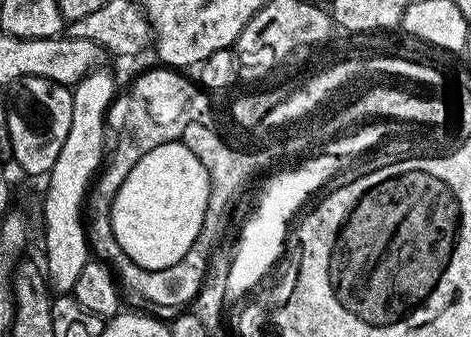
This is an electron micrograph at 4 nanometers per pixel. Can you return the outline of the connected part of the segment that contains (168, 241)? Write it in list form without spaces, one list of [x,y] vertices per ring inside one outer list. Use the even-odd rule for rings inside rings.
[[[182,140],[170,141],[161,147],[153,147],[137,161],[128,177],[121,184],[111,207],[112,231],[120,244],[121,251],[129,255],[132,263],[143,271],[173,268],[193,246],[202,229],[203,220],[209,207],[209,187],[211,180],[201,167],[191,145],[183,145]]]

